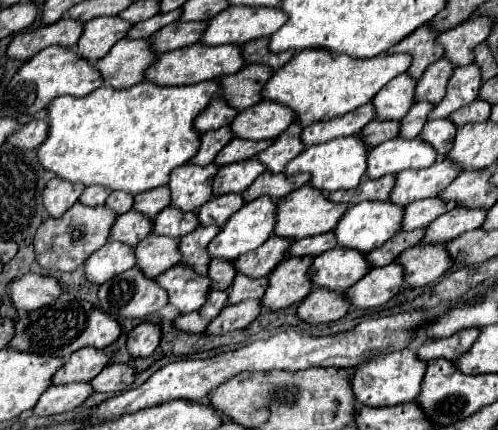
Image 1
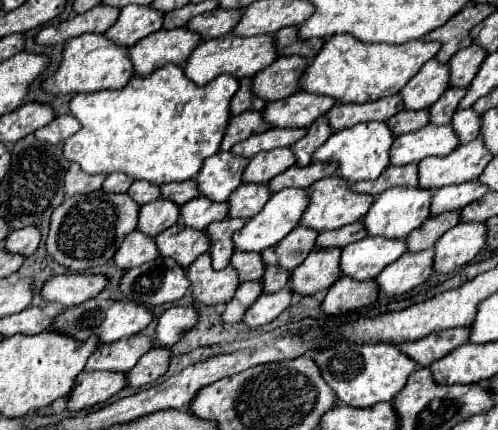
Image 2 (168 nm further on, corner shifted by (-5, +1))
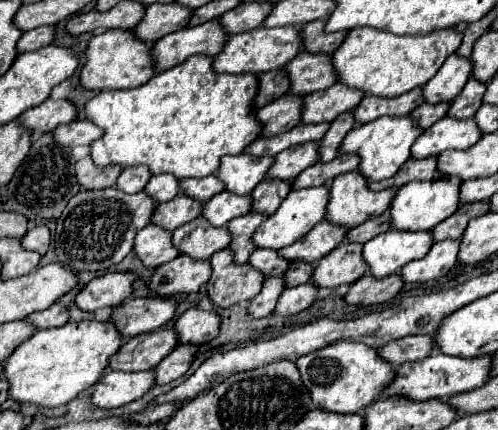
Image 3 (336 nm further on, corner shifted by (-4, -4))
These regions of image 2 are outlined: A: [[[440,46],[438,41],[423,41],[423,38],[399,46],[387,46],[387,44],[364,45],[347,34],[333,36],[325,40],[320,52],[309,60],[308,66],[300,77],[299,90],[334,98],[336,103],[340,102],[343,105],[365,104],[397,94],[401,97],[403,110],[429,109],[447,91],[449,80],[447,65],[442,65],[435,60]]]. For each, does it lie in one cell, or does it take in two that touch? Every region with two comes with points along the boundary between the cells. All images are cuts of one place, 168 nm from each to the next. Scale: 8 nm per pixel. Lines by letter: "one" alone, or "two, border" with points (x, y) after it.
A: two, border (434, 58), (430, 58), (396, 93)

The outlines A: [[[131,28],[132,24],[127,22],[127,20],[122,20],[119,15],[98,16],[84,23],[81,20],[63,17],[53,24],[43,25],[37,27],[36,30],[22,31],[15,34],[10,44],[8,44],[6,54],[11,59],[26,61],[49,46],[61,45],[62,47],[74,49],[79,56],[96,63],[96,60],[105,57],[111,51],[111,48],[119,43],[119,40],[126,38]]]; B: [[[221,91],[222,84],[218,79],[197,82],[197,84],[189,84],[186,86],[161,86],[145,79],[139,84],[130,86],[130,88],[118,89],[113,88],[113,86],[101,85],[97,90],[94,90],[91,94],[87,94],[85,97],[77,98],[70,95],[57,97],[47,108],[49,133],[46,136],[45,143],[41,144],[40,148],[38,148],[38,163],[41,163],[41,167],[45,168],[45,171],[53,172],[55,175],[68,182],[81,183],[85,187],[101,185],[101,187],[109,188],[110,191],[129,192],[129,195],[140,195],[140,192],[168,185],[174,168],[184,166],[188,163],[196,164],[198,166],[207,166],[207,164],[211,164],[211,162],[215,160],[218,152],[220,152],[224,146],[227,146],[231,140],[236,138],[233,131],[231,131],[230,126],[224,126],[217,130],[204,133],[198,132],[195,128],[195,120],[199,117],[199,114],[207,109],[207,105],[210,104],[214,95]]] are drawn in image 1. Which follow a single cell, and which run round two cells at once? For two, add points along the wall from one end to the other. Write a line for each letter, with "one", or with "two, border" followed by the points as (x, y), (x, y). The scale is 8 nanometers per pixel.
A: two, border (84, 22), (83, 31), (76, 42), (75, 49)
B: two, border (202, 133), (198, 149), (189, 160), (190, 162)

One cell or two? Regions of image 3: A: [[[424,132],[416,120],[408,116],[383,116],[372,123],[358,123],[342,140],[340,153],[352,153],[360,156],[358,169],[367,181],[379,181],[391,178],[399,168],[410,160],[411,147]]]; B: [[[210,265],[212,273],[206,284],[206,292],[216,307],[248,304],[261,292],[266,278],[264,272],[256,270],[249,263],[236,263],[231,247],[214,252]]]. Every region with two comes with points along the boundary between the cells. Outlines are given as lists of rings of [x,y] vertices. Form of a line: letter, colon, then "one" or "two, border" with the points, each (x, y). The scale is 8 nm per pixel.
A: one
B: one

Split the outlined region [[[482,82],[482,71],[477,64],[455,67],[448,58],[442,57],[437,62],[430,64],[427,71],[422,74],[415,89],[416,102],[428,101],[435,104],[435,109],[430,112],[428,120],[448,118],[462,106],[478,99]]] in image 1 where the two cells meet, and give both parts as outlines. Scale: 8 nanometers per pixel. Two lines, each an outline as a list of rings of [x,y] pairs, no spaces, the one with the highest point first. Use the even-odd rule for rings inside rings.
[[[442,57],[430,64],[427,71],[422,74],[415,89],[416,102],[428,101],[439,104],[446,96],[447,84],[453,76],[455,66],[448,58]]]
[[[477,64],[455,67],[453,76],[447,84],[446,96],[435,105],[430,112],[428,120],[448,118],[462,106],[478,99],[482,82],[482,71]]]

